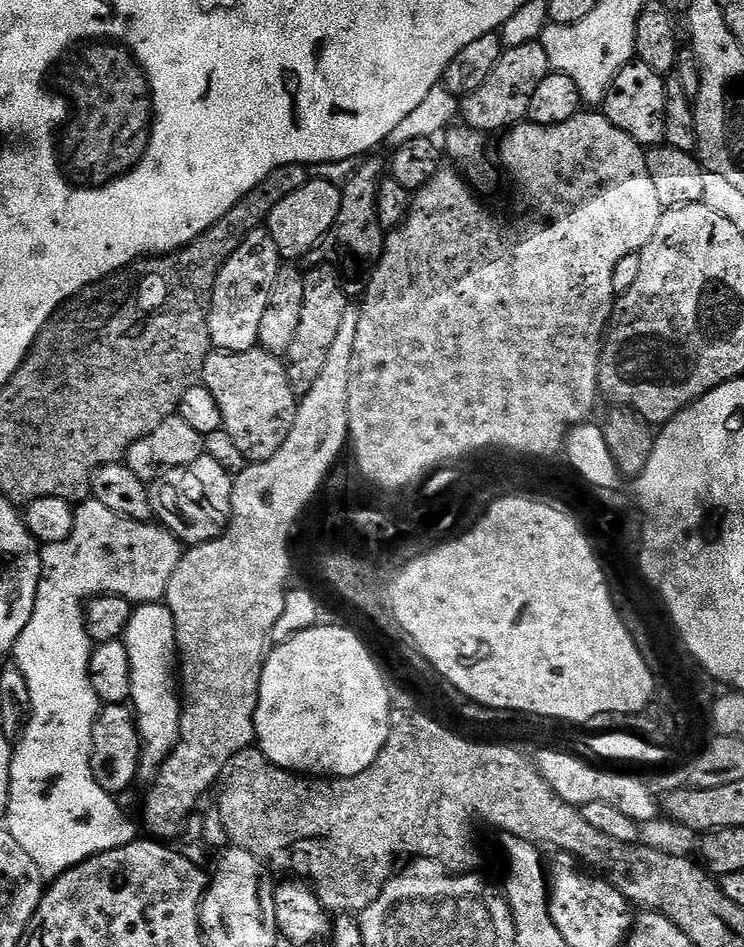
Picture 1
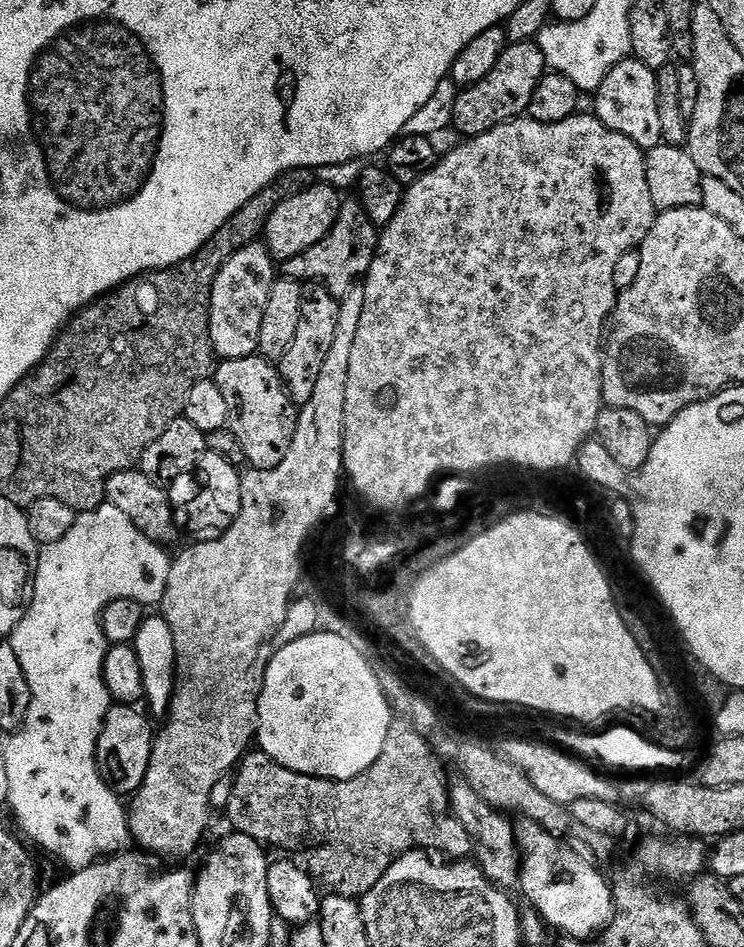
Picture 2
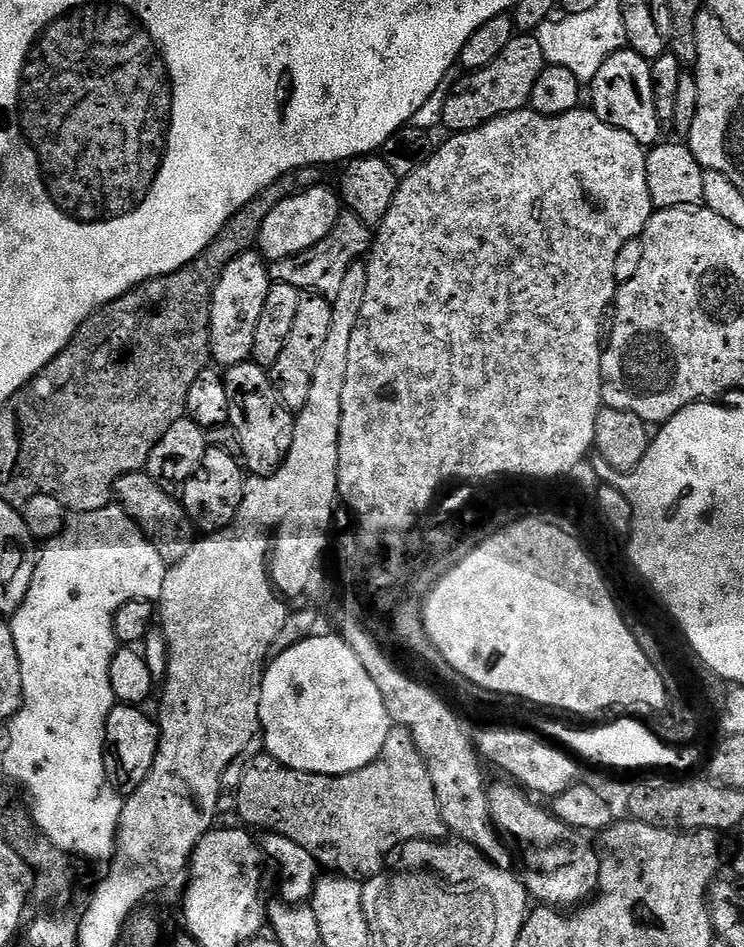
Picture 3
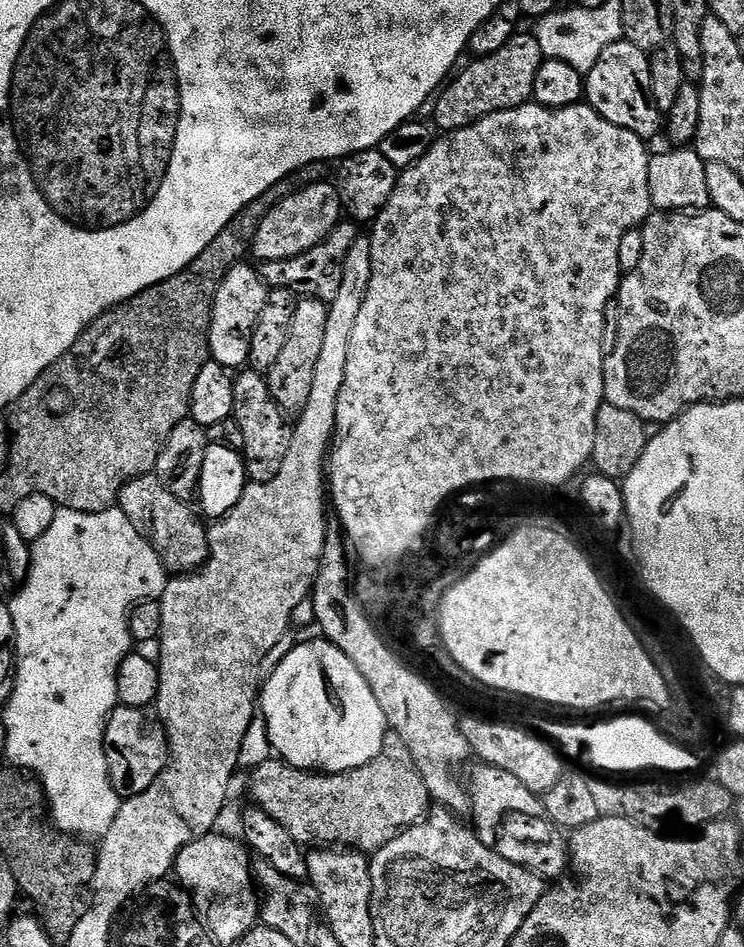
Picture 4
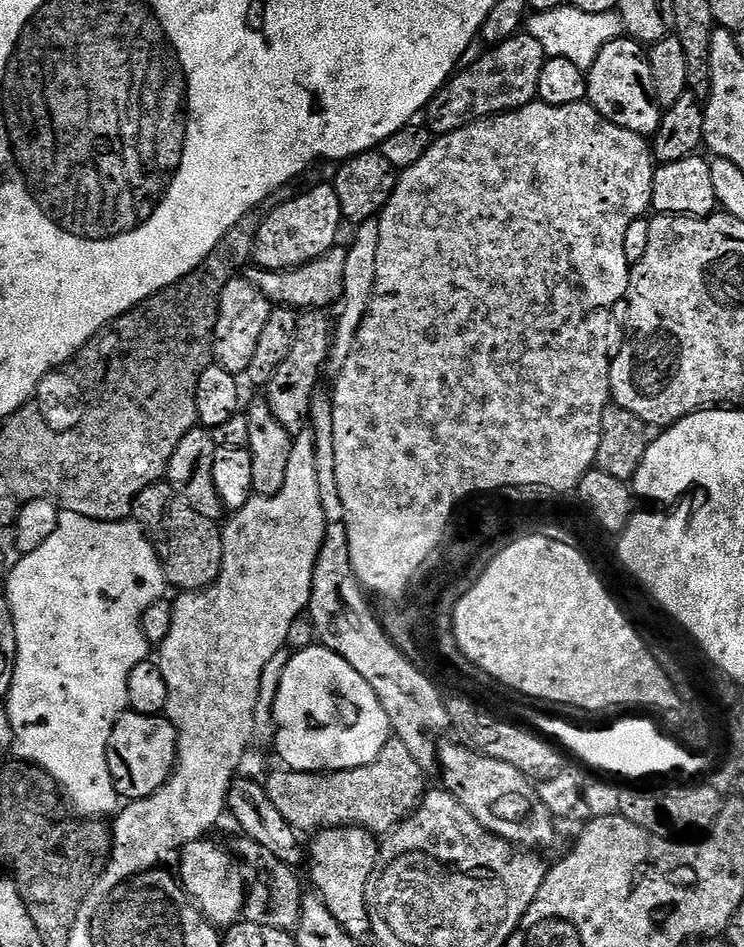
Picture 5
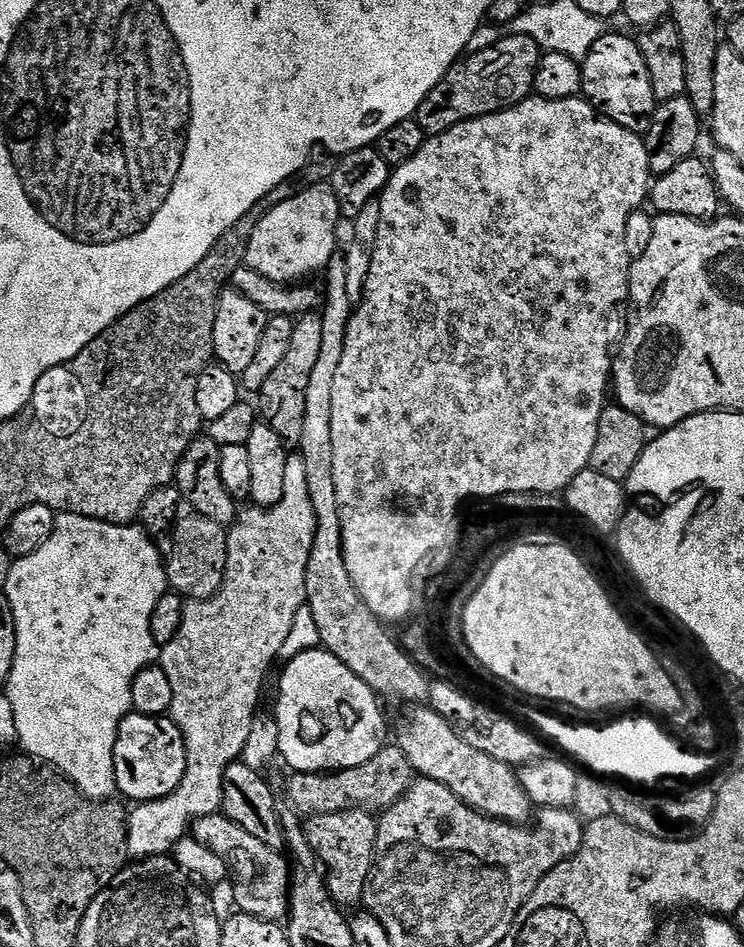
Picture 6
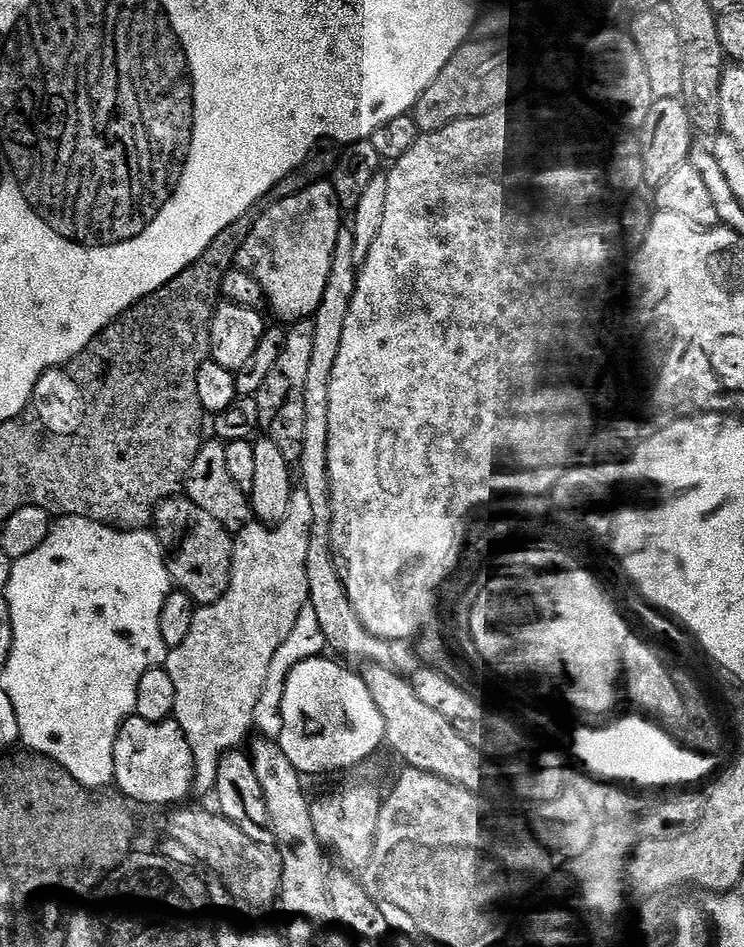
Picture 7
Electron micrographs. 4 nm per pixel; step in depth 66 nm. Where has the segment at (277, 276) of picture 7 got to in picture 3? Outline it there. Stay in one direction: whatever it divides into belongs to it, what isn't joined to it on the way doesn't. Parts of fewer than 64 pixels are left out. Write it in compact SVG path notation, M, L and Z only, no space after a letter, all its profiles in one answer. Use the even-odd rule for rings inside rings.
M327 186L311 188L302 194L286 198L286 202L278 202L278 206L274 206L274 211L266 217L266 222L262 222L258 241L260 255L271 262L278 258L302 254L318 246L318 242L322 242L322 238L326 238L326 234L334 230L341 211L342 201L339 195L333 189L331 192Z

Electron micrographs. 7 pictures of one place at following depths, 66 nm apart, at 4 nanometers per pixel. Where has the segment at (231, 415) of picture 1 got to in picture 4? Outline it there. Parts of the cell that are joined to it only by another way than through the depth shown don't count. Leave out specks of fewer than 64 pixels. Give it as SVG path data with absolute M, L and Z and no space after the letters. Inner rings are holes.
M251 370L241 371L233 379L232 385L236 403L234 419L242 430L244 443L242 455L248 471L248 479L254 484L265 484L278 478L278 472L286 462L286 453L290 451L292 441L293 425L286 413L278 406L278 402L274 402L267 379L261 373Z

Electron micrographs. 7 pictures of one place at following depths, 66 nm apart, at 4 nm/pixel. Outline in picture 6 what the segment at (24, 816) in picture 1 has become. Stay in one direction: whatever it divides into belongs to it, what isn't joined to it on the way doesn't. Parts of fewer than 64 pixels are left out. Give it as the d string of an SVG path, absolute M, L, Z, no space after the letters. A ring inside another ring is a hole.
M69 512L59 513L54 522L54 530L34 554L13 559L10 578L6 578L6 586L2 589L8 596L10 606L14 610L14 622L18 630L18 650L14 654L14 670L10 670L6 695L14 710L14 726L16 738L27 755L45 760L47 764L63 772L76 788L90 800L107 801L117 795L116 777L114 775L114 746L116 732L125 716L132 711L132 683L142 669L157 663L161 645L154 642L154 634L150 632L150 614L154 614L154 606L158 606L158 598L169 591L168 575L164 572L164 560L160 556L152 537L143 527L132 524L107 524L94 518L86 518Z

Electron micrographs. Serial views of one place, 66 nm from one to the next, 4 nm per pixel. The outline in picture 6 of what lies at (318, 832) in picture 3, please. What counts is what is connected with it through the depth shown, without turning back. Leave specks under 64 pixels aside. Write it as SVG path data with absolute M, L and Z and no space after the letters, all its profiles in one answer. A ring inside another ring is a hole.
M399 746L381 748L370 762L362 762L357 768L342 768L339 772L298 772L289 775L288 800L297 813L305 817L321 816L326 812L346 812L349 808L383 810L388 808L413 782L412 763Z

